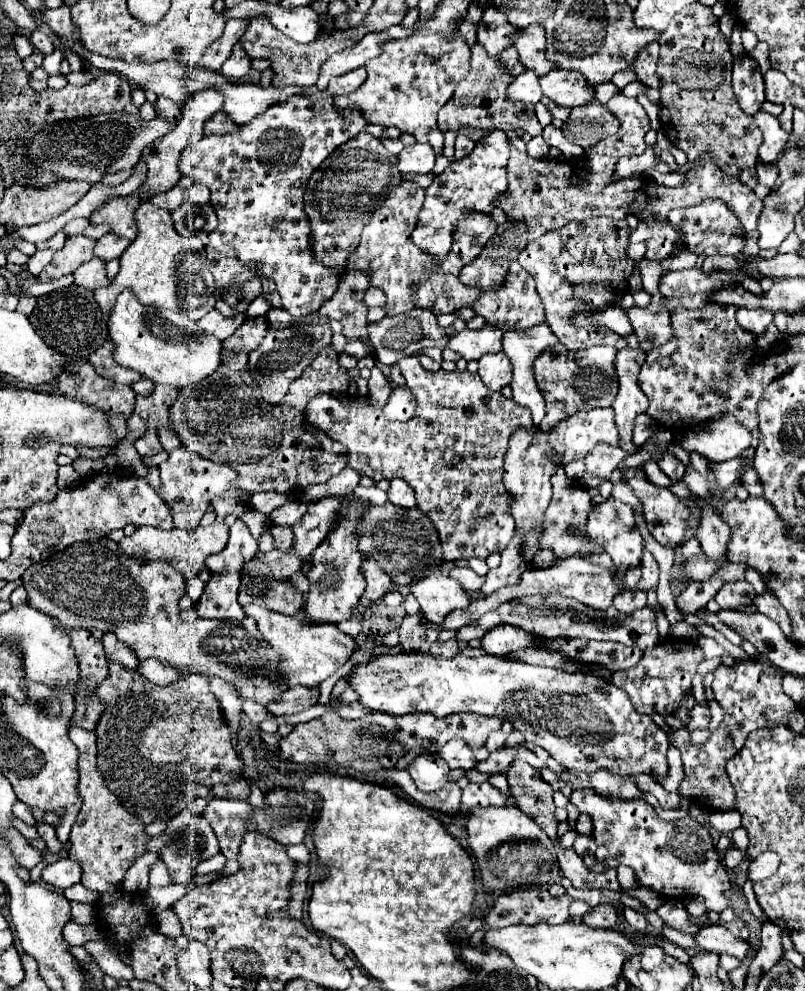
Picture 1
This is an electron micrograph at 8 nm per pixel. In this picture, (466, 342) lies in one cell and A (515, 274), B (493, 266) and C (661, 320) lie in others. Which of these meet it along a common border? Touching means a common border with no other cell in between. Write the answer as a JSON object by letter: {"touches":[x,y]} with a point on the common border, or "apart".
{"A":{"touches":[496,326]},"B":"apart","C":"apart"}

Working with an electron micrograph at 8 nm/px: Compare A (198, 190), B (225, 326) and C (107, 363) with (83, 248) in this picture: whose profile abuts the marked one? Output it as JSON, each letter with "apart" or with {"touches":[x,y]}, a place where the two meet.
{"A":"apart","B":"apart","C":"apart"}

